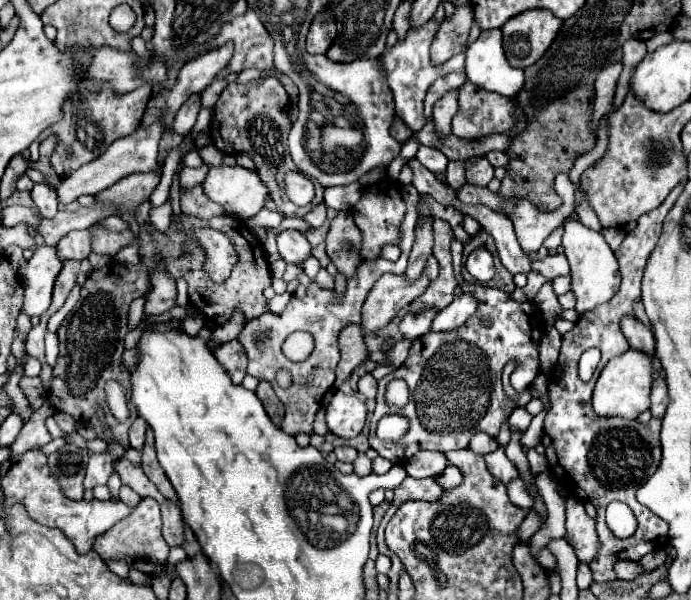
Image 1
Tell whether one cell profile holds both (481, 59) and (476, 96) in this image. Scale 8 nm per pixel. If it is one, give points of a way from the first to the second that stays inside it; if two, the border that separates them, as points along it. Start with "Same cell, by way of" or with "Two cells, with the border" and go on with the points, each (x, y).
Two cells, with the border (466, 80), (479, 87), (484, 87), (487, 91), (494, 91), (499, 95), (510, 98)

